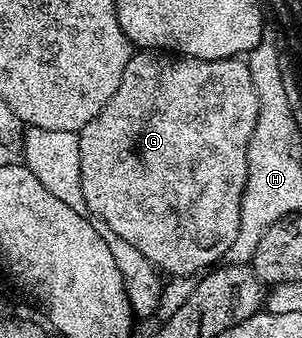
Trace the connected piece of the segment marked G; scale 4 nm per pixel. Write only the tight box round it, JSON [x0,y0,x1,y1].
[77,51,263,279]

